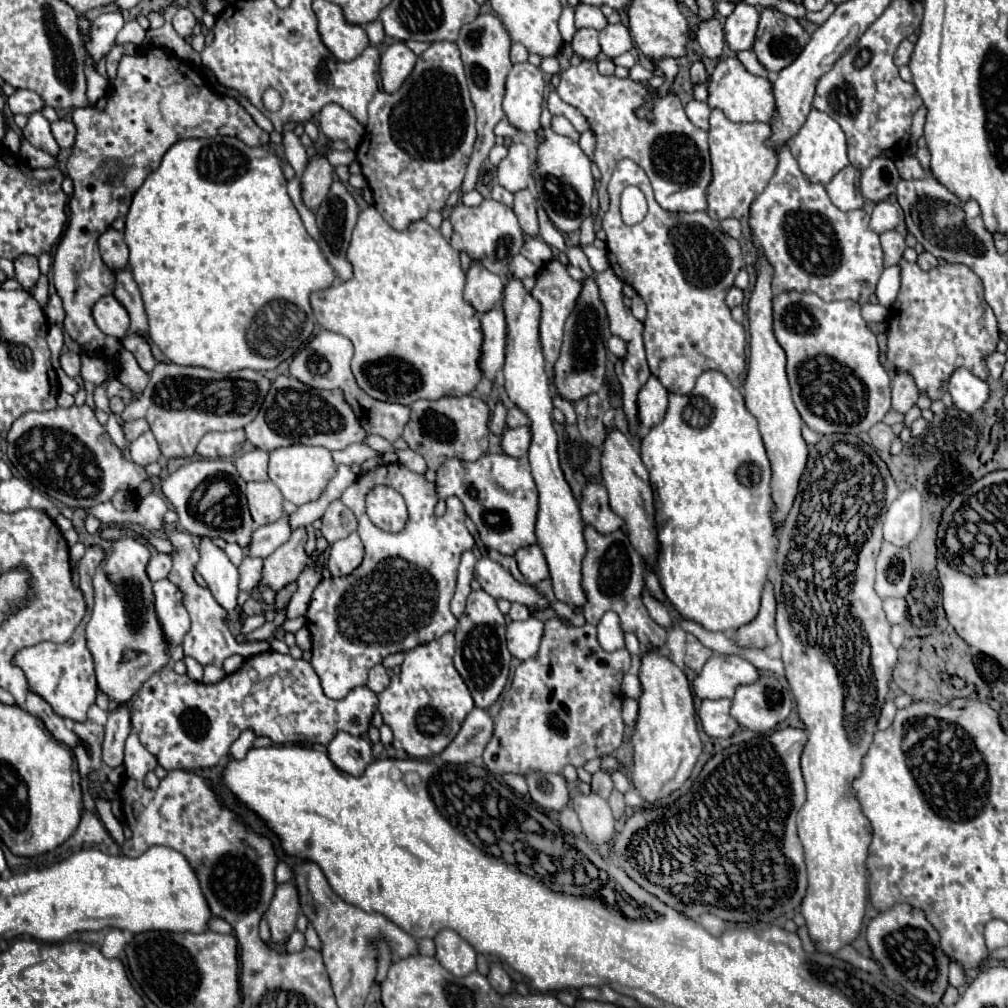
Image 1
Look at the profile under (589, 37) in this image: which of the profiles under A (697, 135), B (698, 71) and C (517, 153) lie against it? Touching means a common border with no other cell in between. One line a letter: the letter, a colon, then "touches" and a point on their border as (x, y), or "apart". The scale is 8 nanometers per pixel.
A: touches (589, 59)
B: apart
C: apart

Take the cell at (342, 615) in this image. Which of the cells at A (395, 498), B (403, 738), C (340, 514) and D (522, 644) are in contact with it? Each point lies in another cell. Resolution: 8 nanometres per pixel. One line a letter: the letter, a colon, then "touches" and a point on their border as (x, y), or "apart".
A: touches (370, 518)
B: touches (429, 641)
C: touches (352, 511)
D: apart

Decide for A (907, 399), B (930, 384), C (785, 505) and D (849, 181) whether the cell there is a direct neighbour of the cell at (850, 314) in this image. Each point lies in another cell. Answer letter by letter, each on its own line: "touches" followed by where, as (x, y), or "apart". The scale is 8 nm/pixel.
A: touches (891, 391)
B: touches (882, 363)
C: touches (785, 363)
D: apart

